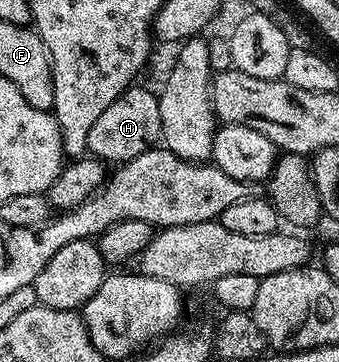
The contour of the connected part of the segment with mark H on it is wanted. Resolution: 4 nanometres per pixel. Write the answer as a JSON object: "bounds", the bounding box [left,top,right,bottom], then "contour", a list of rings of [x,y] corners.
{"bounds":[87,84,162,164],"contour":[[[131,84],[119,98],[112,100],[88,130],[87,151],[103,163],[121,164],[132,160],[151,149],[162,137],[158,94],[138,85]]]}

